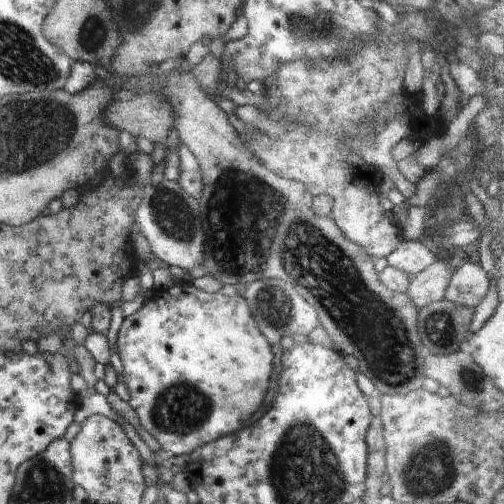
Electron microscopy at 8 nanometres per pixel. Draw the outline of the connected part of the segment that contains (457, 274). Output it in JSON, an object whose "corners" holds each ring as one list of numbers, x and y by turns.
{"corners":[[466,262,452,272,445,299,465,306,475,306,490,290,490,274,479,263]]}

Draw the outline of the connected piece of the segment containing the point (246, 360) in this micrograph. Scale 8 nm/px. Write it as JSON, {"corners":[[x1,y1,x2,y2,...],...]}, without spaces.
{"corners":[[175,281,169,288,153,290,150,300,145,300,140,310,129,316,125,315,119,329,116,347,123,362,123,382,126,384,128,392,130,392,128,404,138,414,138,420,140,420,140,424,145,428,146,432,153,436,163,450,170,453,172,457,193,453,202,444,208,444,212,440,218,440,220,436,226,436,238,431,242,426,243,420,253,416,262,404,266,396,266,390,268,390,270,376,276,370,273,365,274,355,272,354,271,344,266,340,264,334,260,332,252,312,248,310,246,299,240,294,228,297,221,292,207,293,194,287,193,283,188,281]]}

